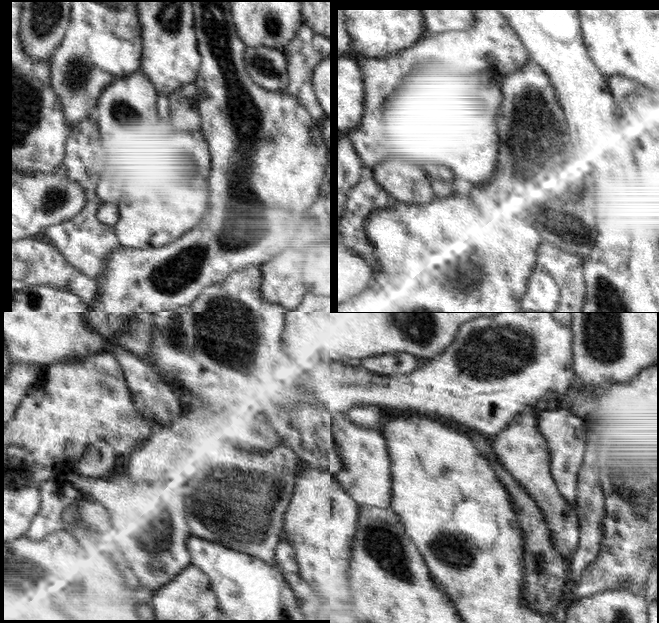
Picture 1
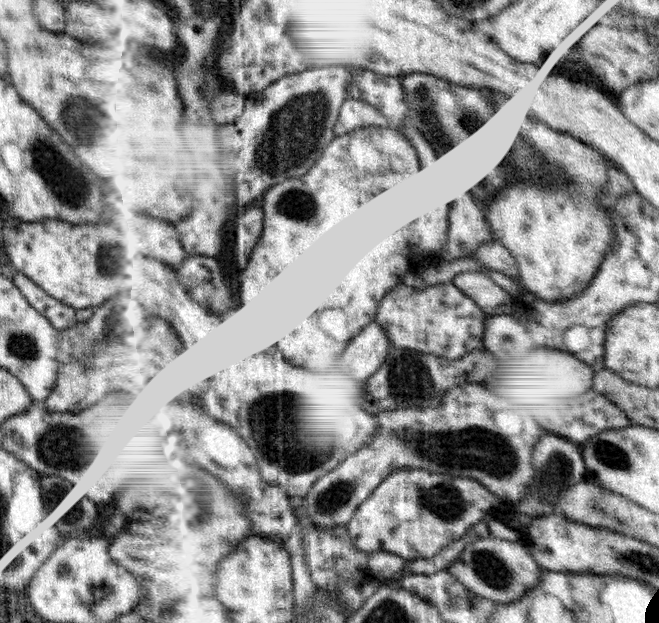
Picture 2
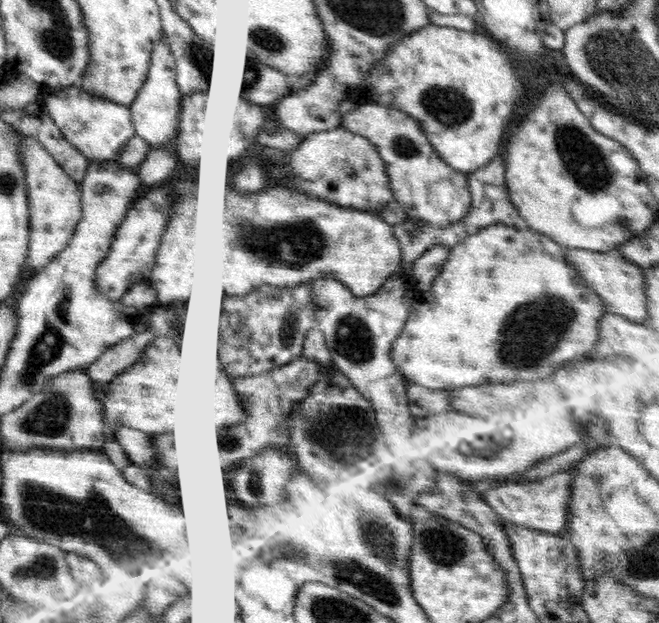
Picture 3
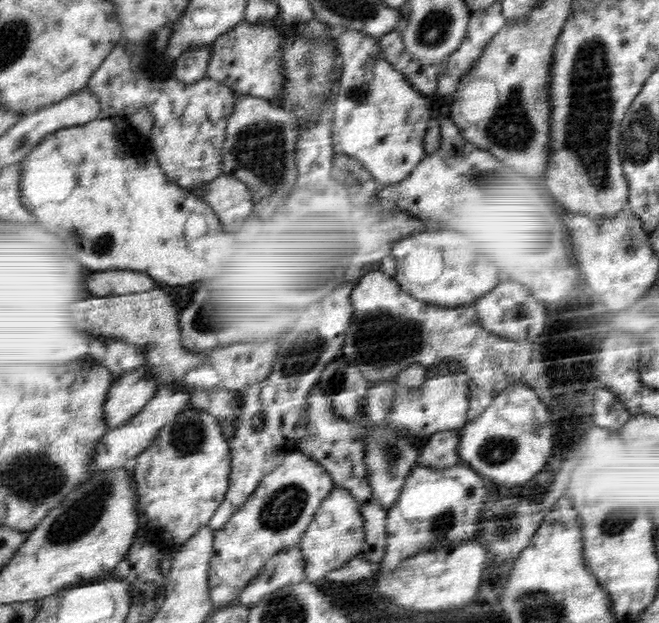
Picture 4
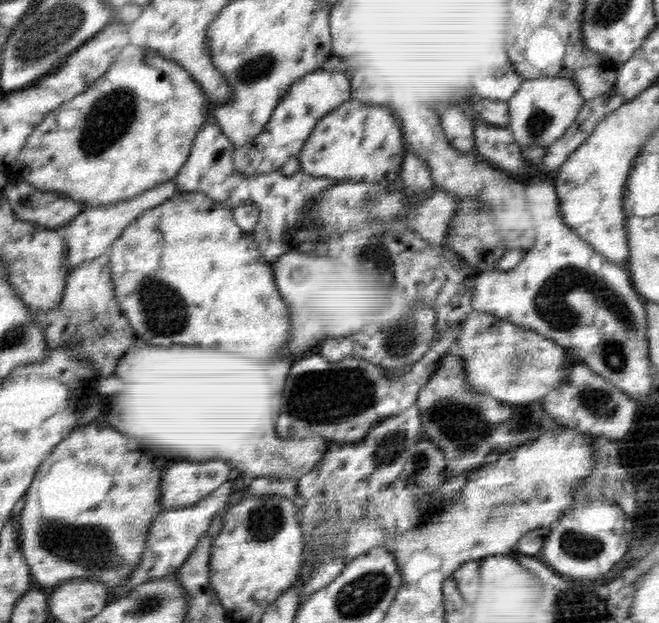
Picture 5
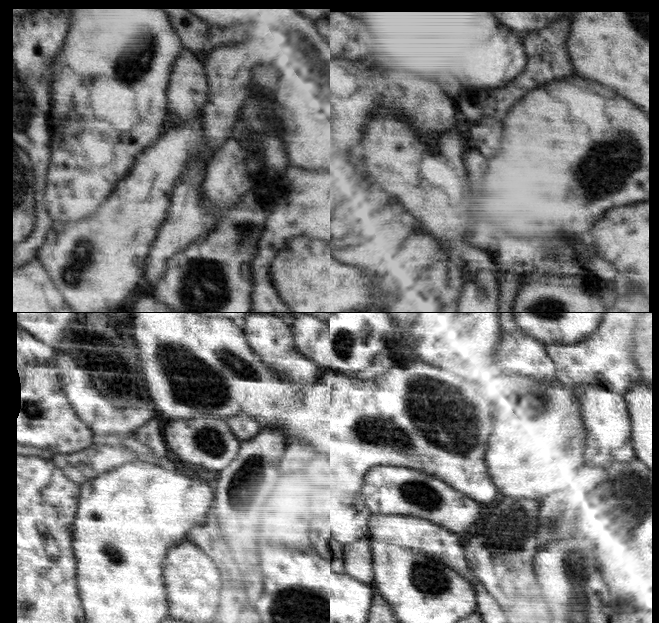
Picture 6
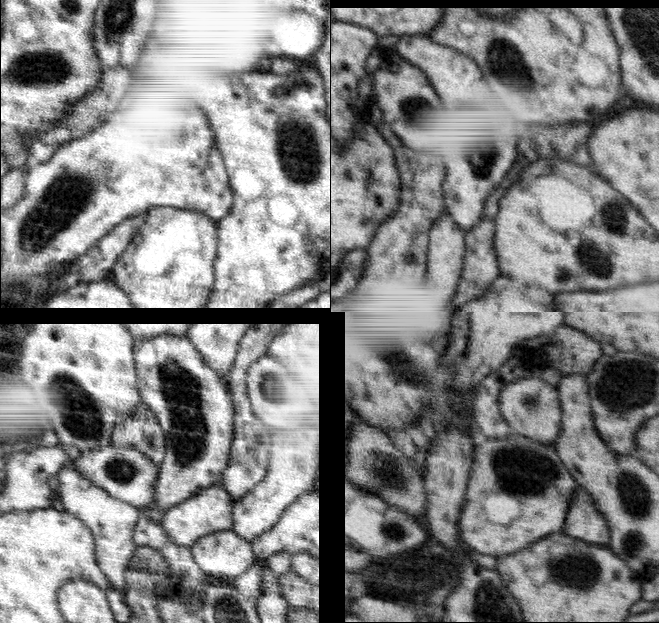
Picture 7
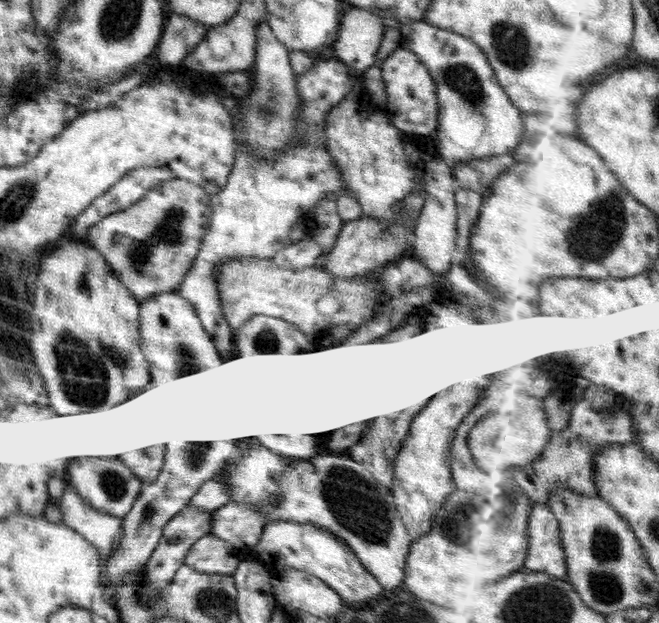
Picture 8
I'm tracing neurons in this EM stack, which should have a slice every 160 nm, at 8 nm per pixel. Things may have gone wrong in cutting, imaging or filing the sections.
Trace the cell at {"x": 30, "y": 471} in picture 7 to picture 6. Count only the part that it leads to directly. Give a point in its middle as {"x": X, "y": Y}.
{"x": 83, "y": 467}

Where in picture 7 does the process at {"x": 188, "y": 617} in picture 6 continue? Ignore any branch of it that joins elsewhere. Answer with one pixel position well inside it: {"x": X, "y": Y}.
{"x": 84, "y": 606}

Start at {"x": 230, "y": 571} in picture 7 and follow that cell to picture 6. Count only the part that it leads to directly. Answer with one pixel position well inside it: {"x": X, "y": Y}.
{"x": 327, "y": 501}

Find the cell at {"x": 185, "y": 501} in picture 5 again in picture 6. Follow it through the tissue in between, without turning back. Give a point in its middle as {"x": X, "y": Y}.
{"x": 606, "y": 358}

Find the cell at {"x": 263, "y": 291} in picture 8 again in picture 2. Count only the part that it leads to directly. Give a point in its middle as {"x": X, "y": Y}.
{"x": 256, "y": 583}

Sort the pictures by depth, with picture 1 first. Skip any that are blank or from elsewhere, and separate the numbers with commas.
1, 2, 4, 5, 3, 6, 8, 7

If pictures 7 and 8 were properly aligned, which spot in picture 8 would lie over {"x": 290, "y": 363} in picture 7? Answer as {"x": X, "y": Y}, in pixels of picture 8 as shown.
{"x": 289, "y": 317}

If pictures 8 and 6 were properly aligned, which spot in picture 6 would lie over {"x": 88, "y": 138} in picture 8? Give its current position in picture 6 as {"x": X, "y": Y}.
{"x": 147, "y": 166}

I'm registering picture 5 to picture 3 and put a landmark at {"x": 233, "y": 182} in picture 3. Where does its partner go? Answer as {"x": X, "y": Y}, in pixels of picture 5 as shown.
{"x": 434, "y": 151}

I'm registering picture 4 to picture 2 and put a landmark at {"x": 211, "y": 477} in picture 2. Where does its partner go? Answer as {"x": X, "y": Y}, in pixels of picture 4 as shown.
{"x": 366, "y": 327}

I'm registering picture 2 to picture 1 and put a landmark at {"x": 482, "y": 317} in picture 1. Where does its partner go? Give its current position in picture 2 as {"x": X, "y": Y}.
{"x": 316, "y": 166}

